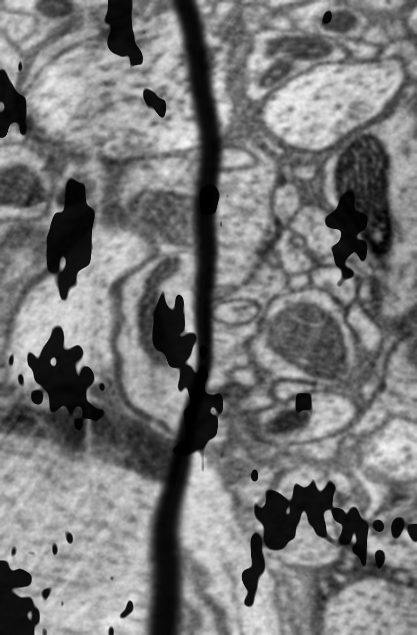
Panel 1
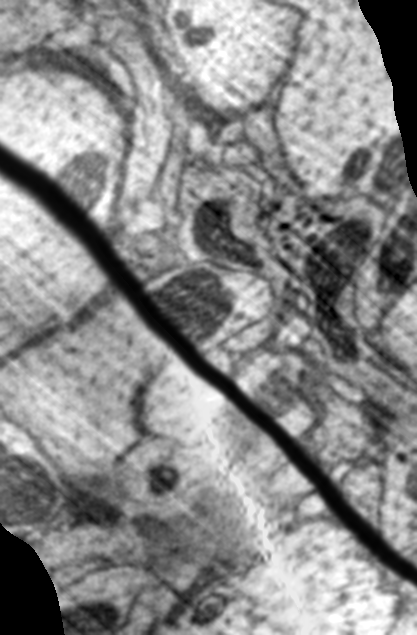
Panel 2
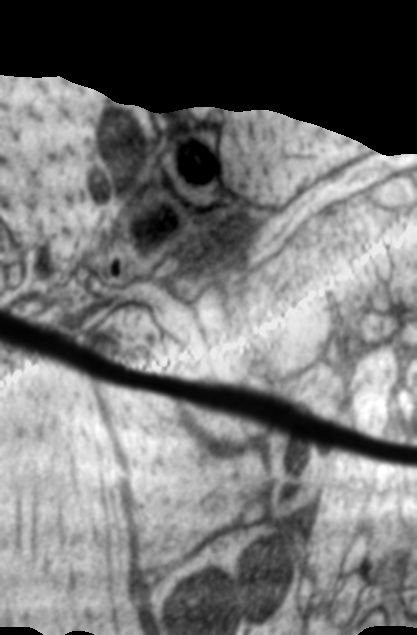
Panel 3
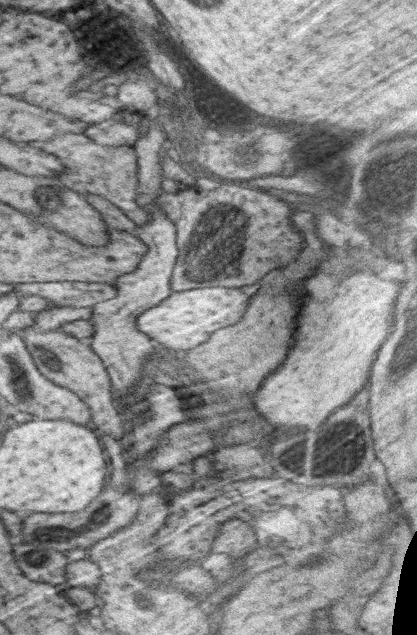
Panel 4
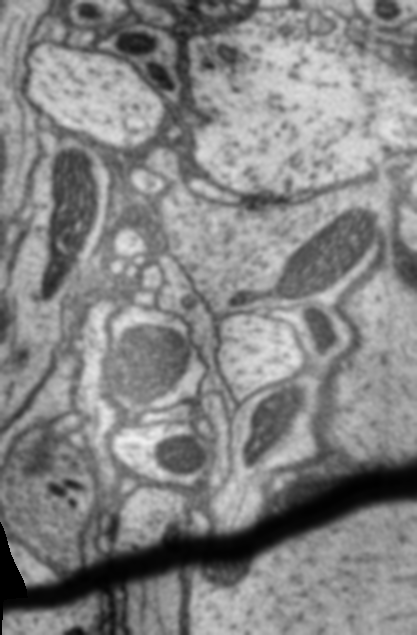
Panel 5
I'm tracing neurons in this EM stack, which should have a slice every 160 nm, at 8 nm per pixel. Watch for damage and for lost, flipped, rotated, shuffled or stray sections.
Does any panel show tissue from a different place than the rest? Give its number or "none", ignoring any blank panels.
none

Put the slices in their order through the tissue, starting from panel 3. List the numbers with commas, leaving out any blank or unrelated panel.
3, 2, 5, 1, 4

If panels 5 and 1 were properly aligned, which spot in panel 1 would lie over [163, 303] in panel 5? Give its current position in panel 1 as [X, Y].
[281, 271]

